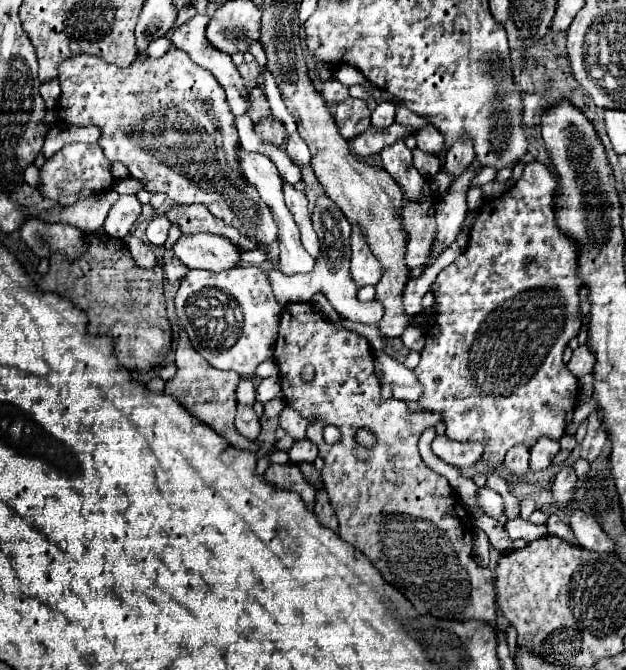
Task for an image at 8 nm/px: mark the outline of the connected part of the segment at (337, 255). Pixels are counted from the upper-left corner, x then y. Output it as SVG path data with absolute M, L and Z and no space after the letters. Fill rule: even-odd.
M325 194L317 196L315 200L315 208L311 214L315 232L321 240L321 260L317 260L313 272L306 274L296 274L292 276L284 275L277 266L269 268L265 274L269 276L269 284L275 292L275 298L281 306L287 306L291 302L309 302L309 296L313 296L313 292L325 292L325 296L329 296L329 302L333 306L337 306L337 312L341 312L347 320L353 322L361 322L361 324L379 324L381 316L383 316L383 308L381 304L373 302L359 302L357 300L357 286L353 284L351 276L349 276L349 258L351 258L351 246L349 246L349 232L351 226L345 220L345 214L341 212L341 208L337 204L333 204L333 200Z

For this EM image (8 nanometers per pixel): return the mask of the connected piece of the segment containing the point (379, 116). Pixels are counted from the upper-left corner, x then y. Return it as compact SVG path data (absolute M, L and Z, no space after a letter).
M377 102L377 106L371 112L371 124L387 128L395 118L395 106L391 102Z

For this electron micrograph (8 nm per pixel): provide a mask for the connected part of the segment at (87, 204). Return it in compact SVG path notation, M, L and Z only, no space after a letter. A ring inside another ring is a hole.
M109 190L101 196L93 196L93 200L81 200L81 204L73 204L73 208L59 208L53 212L39 214L43 220L61 220L69 222L85 232L95 232L103 228L103 222L111 210L111 206L117 202L119 194L115 190Z

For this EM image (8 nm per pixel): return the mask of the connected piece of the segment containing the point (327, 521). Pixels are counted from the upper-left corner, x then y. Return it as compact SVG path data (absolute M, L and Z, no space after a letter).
M325 490L317 492L317 500L315 500L315 516L317 516L317 520L321 520L321 524L325 524L327 528L331 528L333 532L339 530L335 512L333 512L333 508L331 508L331 504L329 504L329 498L327 498L327 492L325 492Z

